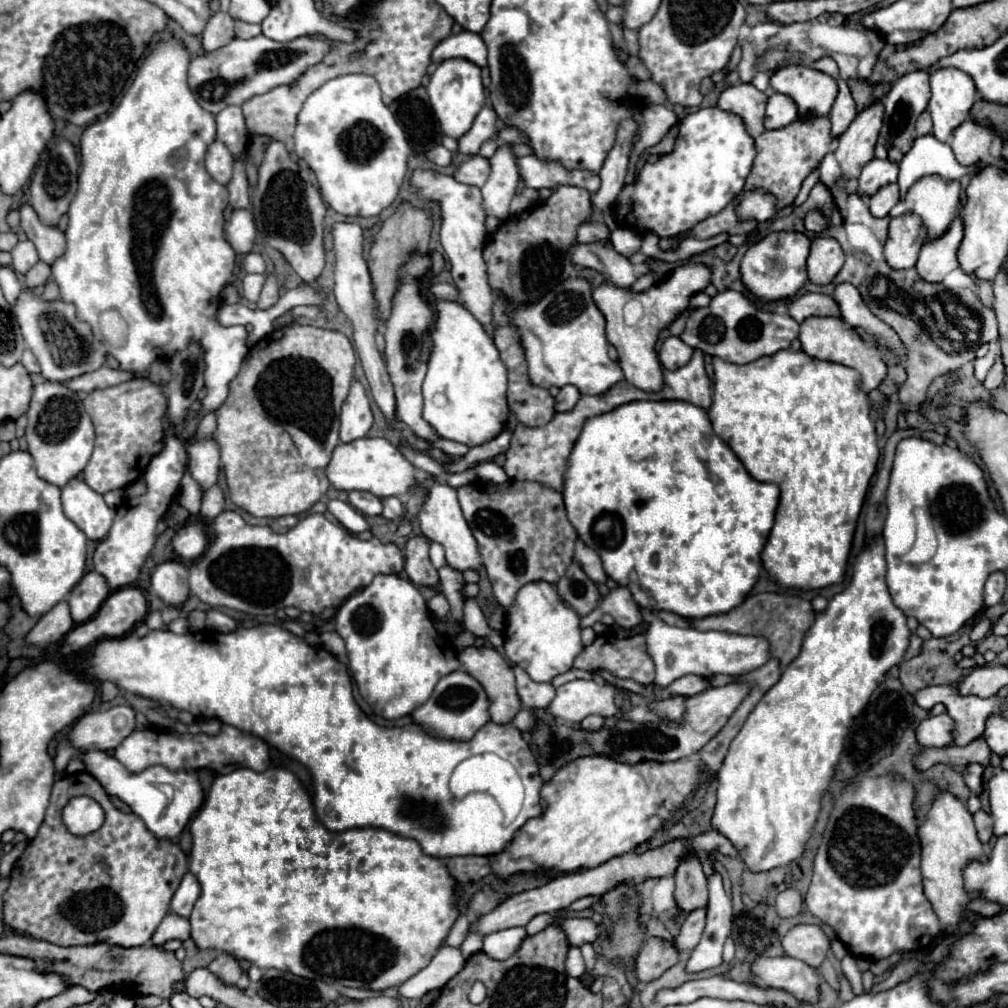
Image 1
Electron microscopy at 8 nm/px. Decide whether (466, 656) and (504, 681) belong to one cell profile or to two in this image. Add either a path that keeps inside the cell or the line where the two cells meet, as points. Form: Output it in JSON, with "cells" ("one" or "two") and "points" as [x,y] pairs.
{"cells":"one","points":[[486,676]]}

